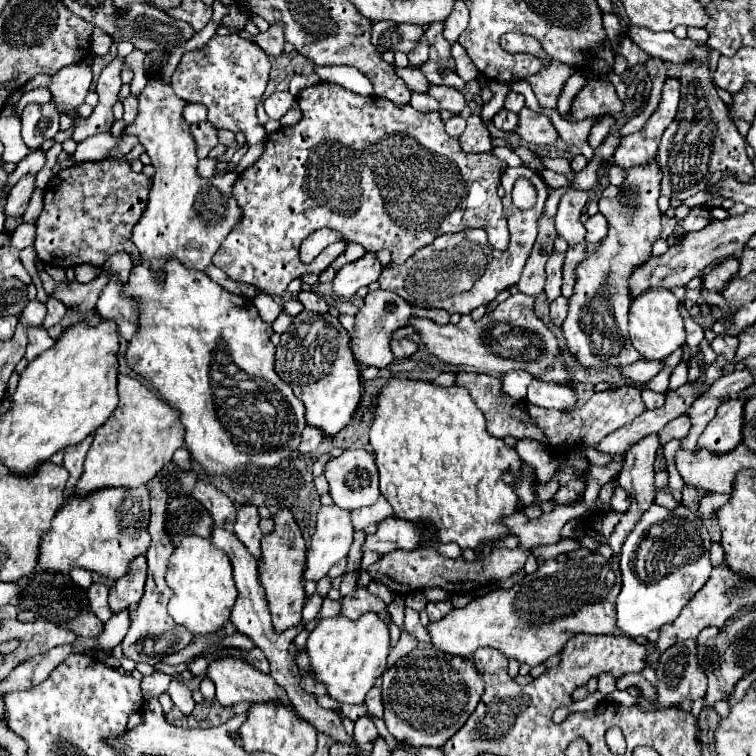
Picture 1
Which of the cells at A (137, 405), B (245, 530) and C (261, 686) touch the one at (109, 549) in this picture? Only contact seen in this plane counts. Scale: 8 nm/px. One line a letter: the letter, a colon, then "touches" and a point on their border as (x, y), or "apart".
A: touches (108, 487)
B: apart
C: apart

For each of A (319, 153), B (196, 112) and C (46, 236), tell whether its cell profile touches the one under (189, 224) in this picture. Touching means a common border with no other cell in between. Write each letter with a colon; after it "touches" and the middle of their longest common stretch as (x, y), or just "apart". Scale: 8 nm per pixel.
A: touches (231, 228)
B: touches (183, 117)
C: touches (139, 220)

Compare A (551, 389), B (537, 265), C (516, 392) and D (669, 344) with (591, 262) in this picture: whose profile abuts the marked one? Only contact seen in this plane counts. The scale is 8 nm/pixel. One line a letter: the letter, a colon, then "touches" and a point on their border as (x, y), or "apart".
A: apart
B: apart
C: apart
D: touches (628, 331)

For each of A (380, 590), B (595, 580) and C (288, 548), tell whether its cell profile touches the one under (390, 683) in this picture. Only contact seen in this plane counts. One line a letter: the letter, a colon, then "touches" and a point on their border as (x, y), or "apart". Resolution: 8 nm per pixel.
A: apart
B: touches (449, 654)
C: apart

